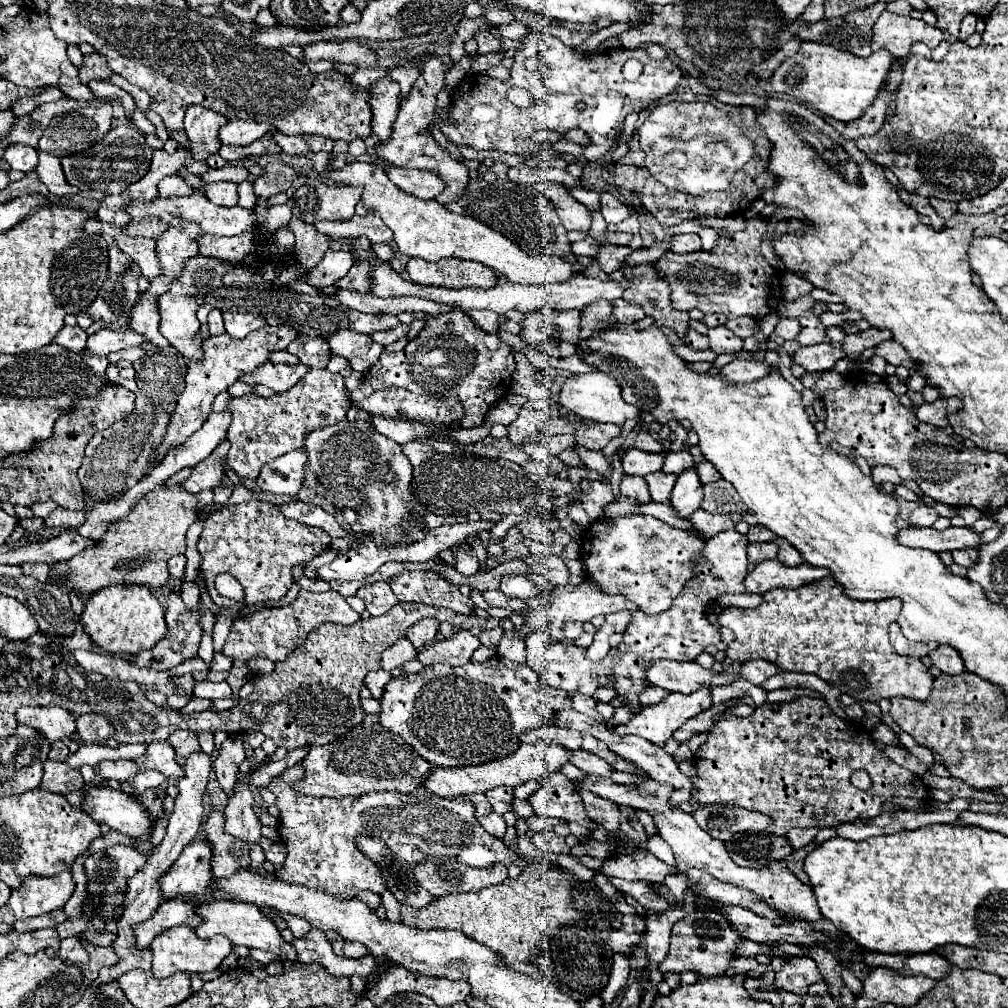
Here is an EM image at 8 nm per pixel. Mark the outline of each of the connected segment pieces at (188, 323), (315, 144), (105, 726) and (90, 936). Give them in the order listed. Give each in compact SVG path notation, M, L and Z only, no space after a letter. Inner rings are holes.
M193 256L191 260L185 262L185 272L173 284L169 286L169 292L163 292L157 298L157 312L159 312L159 332L171 342L173 348L177 348L187 360L191 358L201 358L201 334L199 334L199 320L197 320L197 308L199 308L199 298L203 298L209 292L209 286L223 286L223 276L237 268L241 264L229 264L225 260L217 258L205 258L205 256Z
M304 135L303 138L313 152L331 152L333 149L333 141L329 138L321 138L319 135Z
M85 714L77 718L77 734L81 736L81 740L103 740L105 744L105 740L113 736L113 724L107 714Z
M85 930L85 932L81 934L81 940L83 940L83 942L89 942L89 944L93 944L93 946L103 946L103 948L113 946L115 938L117 938L117 936L111 934L111 932L97 932L97 930Z

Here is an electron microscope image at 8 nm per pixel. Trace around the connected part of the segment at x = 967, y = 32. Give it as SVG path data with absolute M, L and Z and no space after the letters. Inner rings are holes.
M969 14L963 18L961 22L961 30L959 30L959 40L967 40L971 34L975 34L975 22L977 22L977 16L975 14Z

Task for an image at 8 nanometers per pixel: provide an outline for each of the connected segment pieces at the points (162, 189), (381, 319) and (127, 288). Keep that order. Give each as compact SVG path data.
M177 174L163 178L157 188L159 188L159 196L161 196L161 198L169 198L169 196L191 196L191 194L195 192L195 190L193 190L189 184L185 184L185 180L183 180L181 176L177 176Z
M357 310L349 312L349 330L359 334L373 334L379 330L391 330L399 324L397 316L369 316Z
M135 262L125 264L121 276L109 276L97 292L97 298L85 308L85 314L97 322L103 320L109 330L125 330L129 324L129 308L137 304L141 268Z

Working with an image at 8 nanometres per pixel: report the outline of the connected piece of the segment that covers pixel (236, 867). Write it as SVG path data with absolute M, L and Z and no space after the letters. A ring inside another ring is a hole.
M221 810L211 812L203 824L205 840L209 840L213 846L211 868L215 878L229 878L233 876L233 872L249 870L249 862L251 862L249 846L225 834L223 824L225 824L225 814Z

